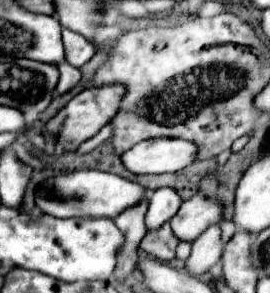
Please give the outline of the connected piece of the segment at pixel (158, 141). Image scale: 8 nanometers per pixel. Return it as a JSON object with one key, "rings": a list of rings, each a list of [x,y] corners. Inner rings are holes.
{"rings":[[[148,138],[122,154],[132,174],[178,172],[198,158],[198,146],[182,138]]]}

